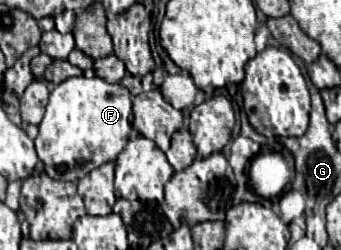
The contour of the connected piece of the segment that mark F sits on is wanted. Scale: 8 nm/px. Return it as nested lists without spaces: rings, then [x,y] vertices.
[[[71,77],[59,83],[47,103],[35,147],[45,165],[45,173],[57,181],[79,181],[95,167],[115,161],[125,149],[133,123],[132,95],[123,85],[107,83],[99,77]]]

